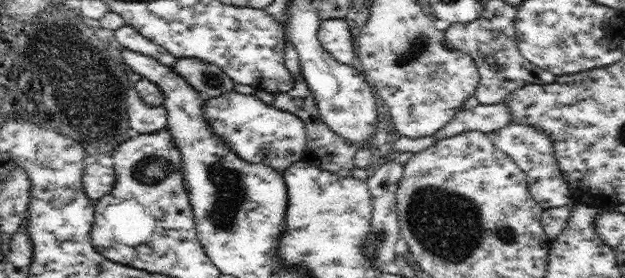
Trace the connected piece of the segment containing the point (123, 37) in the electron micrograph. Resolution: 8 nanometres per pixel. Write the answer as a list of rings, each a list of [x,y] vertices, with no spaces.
[[[125,24],[123,27],[115,30],[116,40],[125,47],[137,53],[148,55],[153,59],[158,59],[163,65],[172,67],[176,57],[169,53],[161,45],[157,45],[154,41],[147,39],[138,29],[132,25]]]

